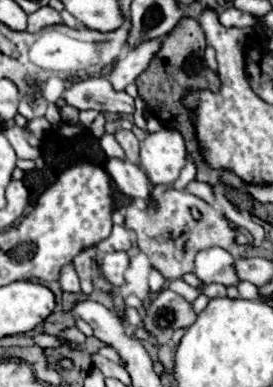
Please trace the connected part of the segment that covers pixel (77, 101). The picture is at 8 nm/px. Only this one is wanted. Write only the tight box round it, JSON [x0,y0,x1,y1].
[62,76,134,114]

